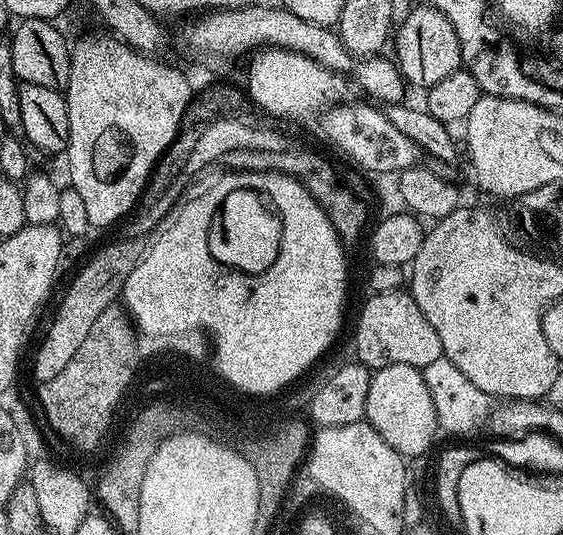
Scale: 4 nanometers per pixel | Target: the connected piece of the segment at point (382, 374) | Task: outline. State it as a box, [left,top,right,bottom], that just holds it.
[364,366,438,458]

